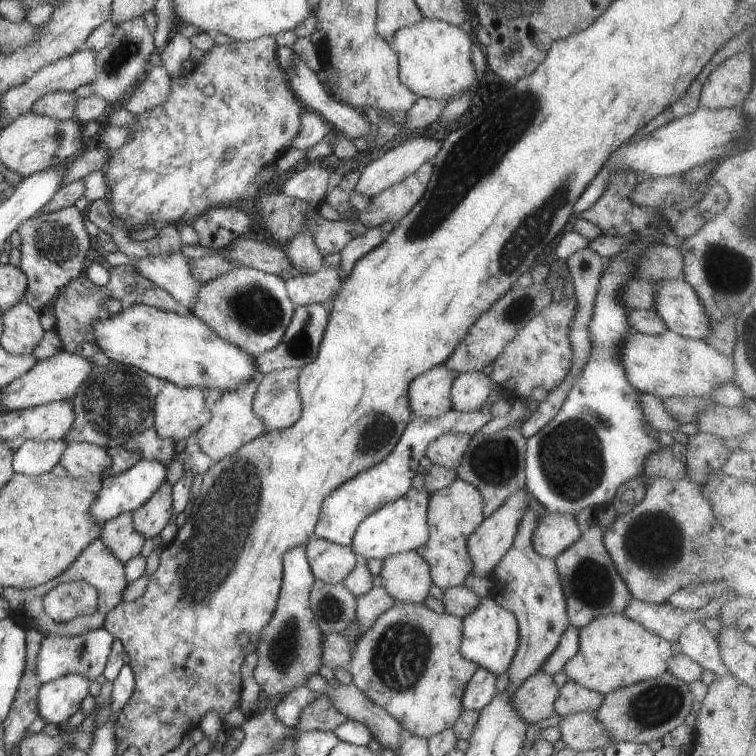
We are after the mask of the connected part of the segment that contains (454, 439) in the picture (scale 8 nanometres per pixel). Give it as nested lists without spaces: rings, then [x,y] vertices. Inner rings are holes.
[[[446,432],[428,444],[426,457],[433,465],[457,469],[462,463],[462,456],[468,450],[472,434]]]

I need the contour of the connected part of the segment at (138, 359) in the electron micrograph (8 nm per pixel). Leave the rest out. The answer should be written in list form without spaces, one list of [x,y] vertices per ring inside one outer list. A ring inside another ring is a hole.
[[[136,305],[121,312],[98,320],[95,326],[96,348],[100,348],[108,358],[118,363],[134,366],[146,374],[160,380],[173,383],[180,388],[203,388],[216,390],[236,390],[238,386],[250,382],[254,377],[260,377],[260,370],[256,368],[254,354],[222,340],[204,320],[192,313],[180,316],[177,313],[164,311],[148,305]]]

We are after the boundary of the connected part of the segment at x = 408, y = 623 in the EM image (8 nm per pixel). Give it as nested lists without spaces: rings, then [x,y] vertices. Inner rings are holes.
[[[394,602],[386,612],[382,612],[374,625],[370,626],[358,644],[351,651],[348,671],[356,686],[366,697],[390,714],[403,730],[412,732],[418,738],[430,739],[447,729],[453,729],[462,713],[462,696],[468,680],[478,666],[468,662],[460,654],[463,620],[450,614],[437,614],[425,605]]]

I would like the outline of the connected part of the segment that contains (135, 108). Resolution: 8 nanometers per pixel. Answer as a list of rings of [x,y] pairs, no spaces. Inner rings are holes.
[[[151,67],[138,88],[131,92],[130,100],[124,106],[132,114],[140,115],[146,110],[162,104],[170,96],[172,78],[163,67]]]

